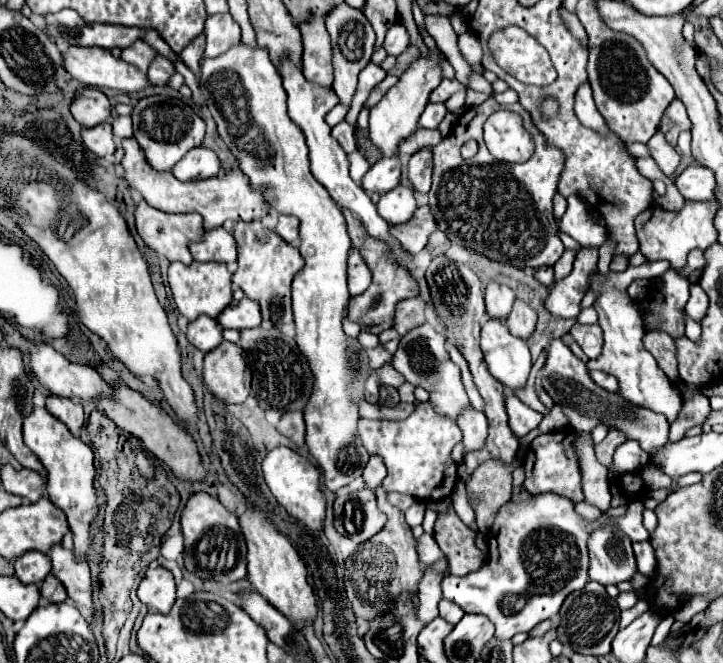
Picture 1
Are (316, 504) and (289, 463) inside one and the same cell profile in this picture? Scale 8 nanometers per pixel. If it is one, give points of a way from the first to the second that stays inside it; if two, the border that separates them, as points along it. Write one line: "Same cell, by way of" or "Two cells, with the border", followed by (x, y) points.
Same cell, by way of (299, 485)

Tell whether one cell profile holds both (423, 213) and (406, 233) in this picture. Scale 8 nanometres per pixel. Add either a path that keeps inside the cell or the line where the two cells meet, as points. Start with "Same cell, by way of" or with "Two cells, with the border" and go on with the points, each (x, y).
Same cell, by way of (415, 221)

